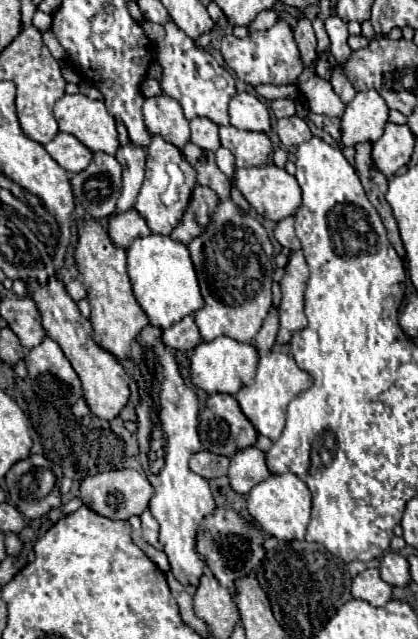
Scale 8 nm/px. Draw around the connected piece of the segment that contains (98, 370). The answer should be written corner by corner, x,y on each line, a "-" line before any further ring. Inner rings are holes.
50,281
46,283
46,287
38,287
38,283
28,283
28,287
32,289
32,299
36,301
42,313
42,327
46,329
48,337
52,337
60,345
60,349
72,363
74,371
78,373
82,381
82,389
84,389
84,399
90,411
98,419
106,419
106,421
114,419
130,399
130,385
128,385
130,379
124,367
116,361
114,355
110,355
108,351
104,351
100,345
94,343
90,321
82,317
76,303
68,297
68,293
64,291
60,283

